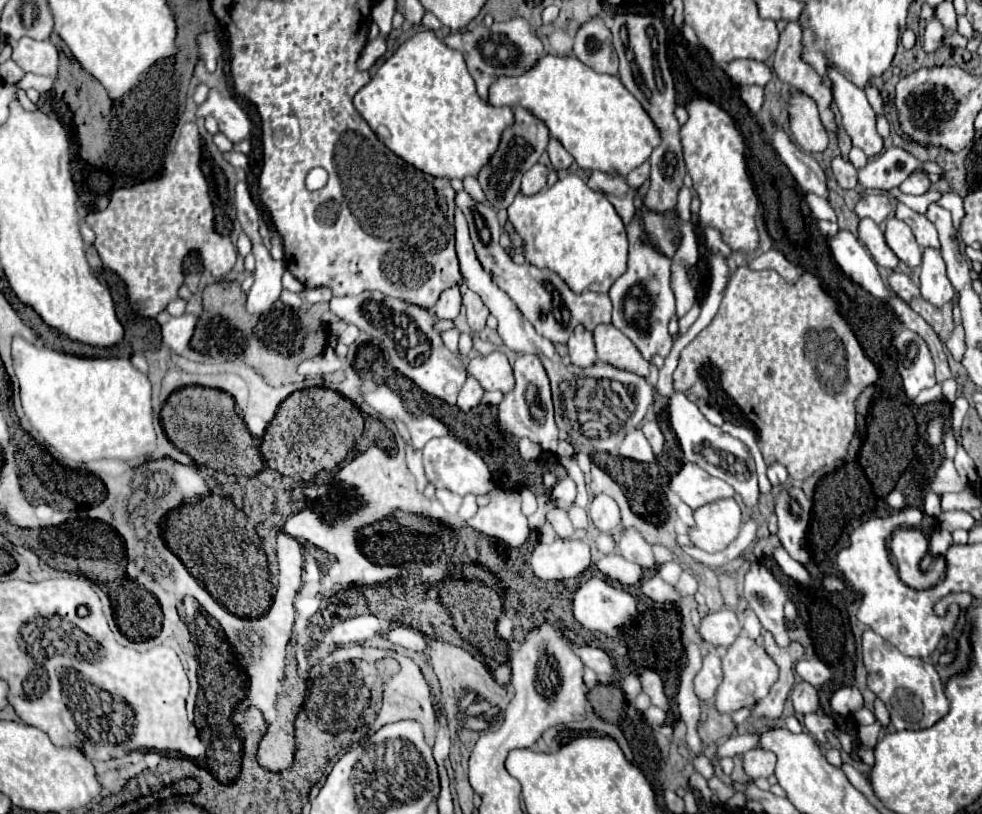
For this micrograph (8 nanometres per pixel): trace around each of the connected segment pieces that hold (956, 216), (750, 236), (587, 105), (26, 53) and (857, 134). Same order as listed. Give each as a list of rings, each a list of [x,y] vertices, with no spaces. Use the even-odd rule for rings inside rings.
[[[945,193],[937,203],[939,203],[941,207],[945,207],[945,209],[951,211],[953,223],[955,223],[955,227],[959,229],[959,223],[961,223],[961,219],[963,219],[963,215],[965,215],[965,211],[963,211],[963,199],[961,199],[957,193]]]
[[[691,97],[685,105],[689,119],[681,127],[681,145],[687,171],[693,179],[693,187],[701,199],[699,221],[721,233],[723,241],[743,255],[759,251],[759,233],[755,225],[755,213],[759,199],[753,191],[745,165],[745,141],[735,129],[733,119],[715,103],[701,97]]]
[[[545,55],[521,77],[503,77],[491,85],[491,105],[525,107],[543,119],[551,137],[559,139],[581,169],[627,177],[661,145],[661,129],[619,77],[597,73],[575,57]]]
[[[23,37],[13,45],[13,61],[23,71],[55,77],[59,67],[59,53],[51,41],[35,41]]]
[[[829,71],[829,79],[833,81],[833,99],[843,115],[845,133],[867,157],[877,157],[883,151],[883,139],[875,129],[875,111],[871,109],[865,91],[839,75],[839,71]]]

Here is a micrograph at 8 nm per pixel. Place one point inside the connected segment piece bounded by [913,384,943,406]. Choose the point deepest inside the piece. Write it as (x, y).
(932, 394)

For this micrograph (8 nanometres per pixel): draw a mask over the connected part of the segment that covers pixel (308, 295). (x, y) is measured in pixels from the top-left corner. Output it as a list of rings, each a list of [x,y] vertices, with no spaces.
[[[315,287],[315,289],[305,289],[303,291],[305,299],[309,303],[319,303],[319,301],[329,301],[331,299],[331,289],[329,287]]]

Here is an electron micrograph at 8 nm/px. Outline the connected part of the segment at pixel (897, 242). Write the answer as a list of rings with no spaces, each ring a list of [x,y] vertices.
[[[891,217],[885,227],[885,239],[887,239],[887,245],[893,249],[893,253],[903,263],[907,263],[909,267],[917,267],[921,263],[923,249],[915,241],[915,235],[907,223]]]

